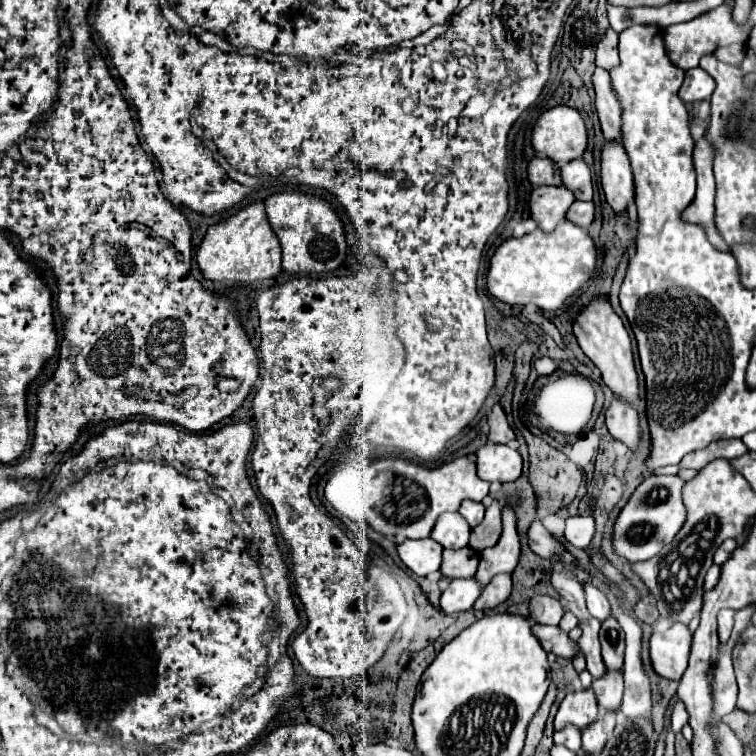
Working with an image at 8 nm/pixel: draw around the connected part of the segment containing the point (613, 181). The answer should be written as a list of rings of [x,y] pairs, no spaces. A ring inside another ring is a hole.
[[[607,141],[601,149],[601,187],[607,203],[615,211],[627,209],[629,201],[635,197],[629,157],[619,141]]]

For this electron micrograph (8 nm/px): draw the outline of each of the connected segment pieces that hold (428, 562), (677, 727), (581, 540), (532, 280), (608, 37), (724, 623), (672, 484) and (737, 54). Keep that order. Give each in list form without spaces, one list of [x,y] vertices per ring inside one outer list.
[[[431,537],[427,539],[405,539],[403,543],[397,545],[399,559],[415,573],[415,575],[427,575],[439,569],[441,565],[441,551],[443,547],[433,541]]]
[[[681,700],[675,704],[672,716],[671,716],[671,727],[673,732],[676,734],[681,731],[683,726],[688,723],[689,715],[685,709],[685,706]]]
[[[575,515],[575,517],[569,517],[565,523],[567,523],[565,525],[565,539],[577,549],[585,549],[591,543],[593,533],[595,533],[593,517]]]
[[[563,221],[553,233],[535,229],[519,239],[505,239],[493,253],[487,271],[487,293],[509,305],[533,303],[543,311],[559,309],[595,273],[595,245],[587,231]]]
[[[607,27],[603,37],[599,39],[597,43],[597,57],[595,57],[595,63],[603,69],[613,69],[615,65],[619,65],[619,55],[617,55],[617,33]]]
[[[721,609],[719,615],[717,615],[717,625],[719,625],[717,633],[719,633],[719,641],[721,641],[721,643],[725,643],[725,641],[729,639],[729,635],[731,635],[733,615],[735,615],[733,609]]]
[[[651,475],[633,491],[613,525],[611,545],[619,557],[625,557],[631,563],[647,561],[655,557],[659,549],[663,549],[663,545],[667,545],[675,537],[685,521],[685,507],[681,501],[683,483],[685,481],[677,475]]]
[[[729,45],[723,49],[717,49],[717,59],[725,61],[725,63],[733,63],[733,65],[741,65],[745,59],[745,45]]]

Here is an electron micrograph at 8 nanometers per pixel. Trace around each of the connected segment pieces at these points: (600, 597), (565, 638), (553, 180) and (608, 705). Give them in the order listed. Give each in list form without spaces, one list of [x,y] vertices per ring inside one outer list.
[[[583,583],[585,589],[585,601],[587,601],[587,609],[593,617],[597,617],[599,621],[609,617],[609,601],[605,597],[605,593],[601,593],[597,587],[593,587],[591,583]]]
[[[533,625],[531,627],[533,635],[539,639],[541,647],[547,651],[547,653],[555,653],[559,657],[569,657],[573,659],[575,653],[579,651],[577,643],[569,639],[569,635],[565,635],[563,631],[559,631],[559,627],[553,627],[553,625]]]
[[[533,157],[527,165],[527,177],[531,185],[561,185],[559,171],[547,157]]]
[[[605,671],[605,675],[593,679],[593,691],[597,695],[601,709],[617,709],[623,697],[623,673],[621,671]]]

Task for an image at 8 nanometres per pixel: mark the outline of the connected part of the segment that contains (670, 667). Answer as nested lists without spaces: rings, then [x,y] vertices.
[[[675,623],[663,633],[653,633],[649,639],[649,657],[653,671],[663,679],[679,681],[683,669],[687,669],[687,657],[691,649],[691,631],[685,625]]]

